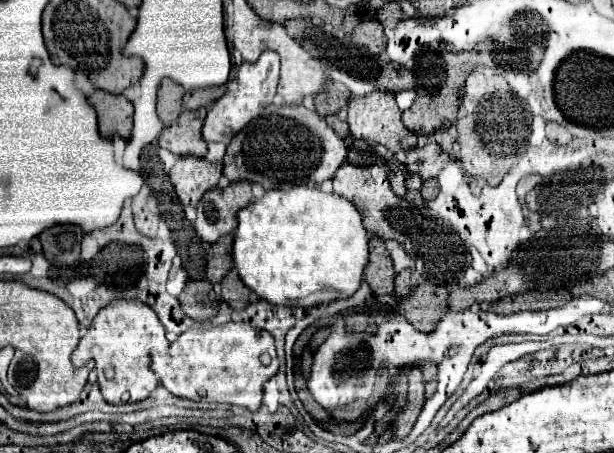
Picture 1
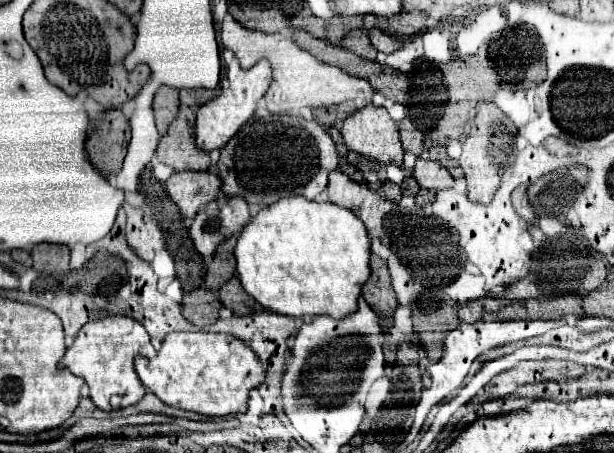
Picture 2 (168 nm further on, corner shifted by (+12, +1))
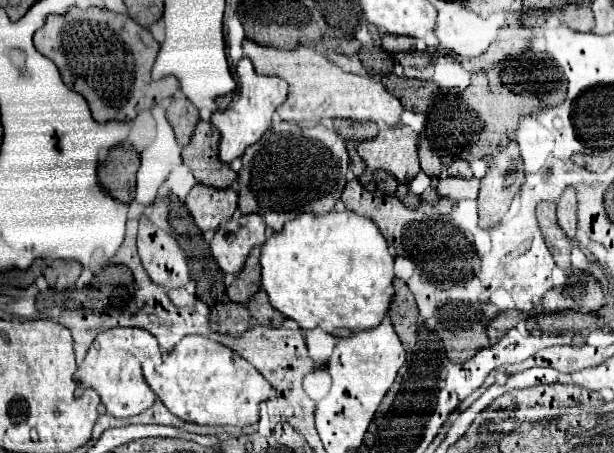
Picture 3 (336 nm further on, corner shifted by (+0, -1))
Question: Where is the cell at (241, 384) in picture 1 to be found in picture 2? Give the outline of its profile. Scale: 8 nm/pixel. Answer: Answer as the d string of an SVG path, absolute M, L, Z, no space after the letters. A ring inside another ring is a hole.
M170 332L148 368L148 374L142 374L140 380L150 392L170 406L204 416L246 412L248 392L264 382L264 368L256 352L232 334Z

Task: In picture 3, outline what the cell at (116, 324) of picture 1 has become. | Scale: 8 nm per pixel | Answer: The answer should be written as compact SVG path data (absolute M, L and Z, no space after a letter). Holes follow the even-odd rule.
M110 328L96 336L84 362L78 366L76 378L80 387L92 388L98 392L108 414L116 418L136 416L146 408L150 408L156 400L160 400L158 396L154 396L150 382L158 378L160 366L168 358L168 354L170 352L163 352L156 338L146 330Z

